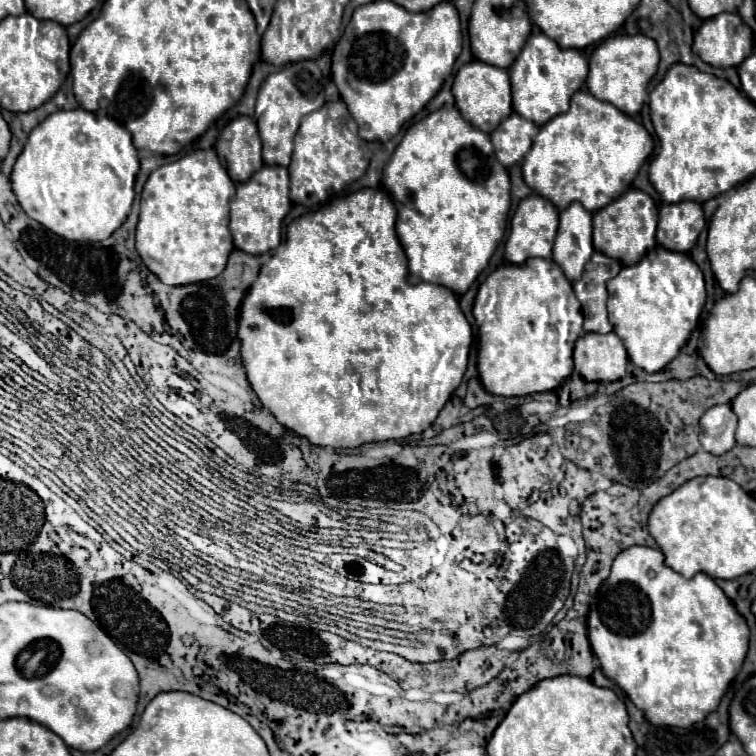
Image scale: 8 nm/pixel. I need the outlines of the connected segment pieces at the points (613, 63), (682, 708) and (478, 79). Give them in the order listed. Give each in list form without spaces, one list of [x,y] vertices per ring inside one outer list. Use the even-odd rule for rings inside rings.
[[[643,34],[611,36],[609,40],[601,42],[589,58],[587,88],[599,100],[613,104],[615,108],[619,108],[629,116],[635,116],[643,108],[647,96],[647,84],[655,76],[657,66],[659,66],[659,50],[655,40]]]
[[[631,546],[615,558],[613,568],[611,568],[611,576],[603,582],[603,586],[599,588],[599,592],[595,594],[595,600],[591,604],[589,618],[587,618],[587,632],[589,632],[591,648],[593,648],[595,656],[599,658],[599,664],[601,664],[601,670],[605,672],[605,676],[609,676],[629,696],[629,700],[639,710],[645,712],[647,720],[657,726],[679,726],[679,728],[689,728],[695,722],[701,722],[709,712],[713,712],[719,706],[731,680],[741,670],[745,654],[747,654],[747,646],[749,646],[749,628],[747,628],[743,616],[735,610],[731,600],[725,596],[725,592],[715,584],[715,580],[711,576],[695,574],[693,578],[685,578],[665,564],[665,556],[661,550],[647,548],[647,546]]]
[[[473,60],[459,68],[453,82],[453,96],[455,106],[461,112],[461,116],[481,132],[489,134],[501,120],[505,120],[509,114],[513,114],[511,108],[511,86],[509,86],[509,72],[497,66],[489,66],[485,62]]]

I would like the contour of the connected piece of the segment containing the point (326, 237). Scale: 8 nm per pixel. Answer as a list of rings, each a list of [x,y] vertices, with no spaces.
[[[365,188],[351,196],[339,198],[329,206],[323,206],[317,212],[305,214],[293,220],[287,226],[287,240],[273,252],[271,260],[261,266],[261,272],[255,284],[249,288],[243,304],[241,304],[241,320],[239,320],[239,336],[241,336],[241,358],[247,370],[247,378],[259,396],[261,404],[277,416],[285,428],[305,436],[311,444],[331,446],[331,448],[357,448],[365,442],[383,442],[383,440],[399,440],[409,434],[419,434],[427,430],[445,402],[451,398],[455,388],[461,384],[461,378],[467,368],[467,354],[472,344],[472,328],[459,308],[457,296],[449,288],[441,288],[429,282],[409,284],[409,268],[407,256],[399,244],[395,234],[395,218],[397,210],[393,208],[391,198],[385,190]]]

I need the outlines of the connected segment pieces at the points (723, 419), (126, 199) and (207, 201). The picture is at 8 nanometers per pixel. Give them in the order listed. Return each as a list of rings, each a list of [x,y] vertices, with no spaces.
[[[717,404],[699,422],[699,442],[705,452],[721,456],[735,446],[737,416],[729,404]]]
[[[59,110],[47,116],[33,132],[13,166],[13,190],[21,208],[33,216],[39,224],[45,224],[51,232],[61,238],[77,242],[97,242],[109,238],[129,214],[135,196],[135,176],[139,172],[137,148],[131,142],[129,132],[111,120],[103,110],[87,112],[77,110]]]
[[[213,148],[195,150],[175,162],[169,162],[151,172],[141,194],[141,214],[137,224],[137,252],[143,264],[157,274],[163,284],[183,286],[219,276],[225,270],[227,258],[233,250],[233,238],[229,232],[229,202],[235,196],[237,183],[229,180],[229,174],[221,166]]]

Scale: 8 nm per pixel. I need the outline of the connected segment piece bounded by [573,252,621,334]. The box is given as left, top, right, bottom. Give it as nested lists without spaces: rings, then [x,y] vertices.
[[[595,252],[585,264],[585,272],[581,280],[573,282],[573,290],[577,300],[581,302],[581,310],[585,316],[585,332],[607,334],[613,326],[607,320],[607,280],[617,276],[621,270],[621,262],[613,260],[601,252]]]

